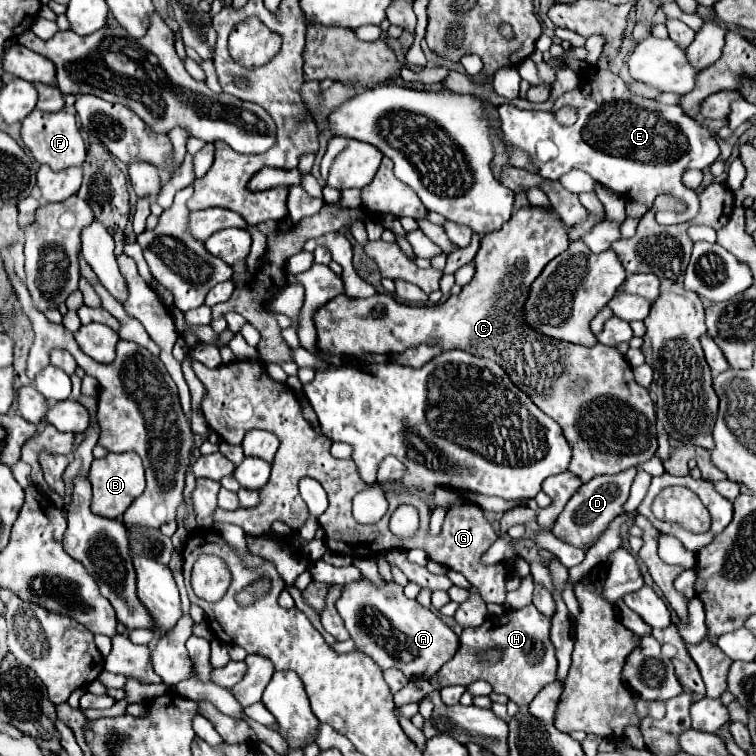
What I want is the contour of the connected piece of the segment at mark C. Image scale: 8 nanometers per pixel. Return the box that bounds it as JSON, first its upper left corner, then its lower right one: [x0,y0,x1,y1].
[314,206,656,482]

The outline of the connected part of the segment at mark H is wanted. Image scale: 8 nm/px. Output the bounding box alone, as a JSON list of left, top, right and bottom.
[394,604,556,710]

